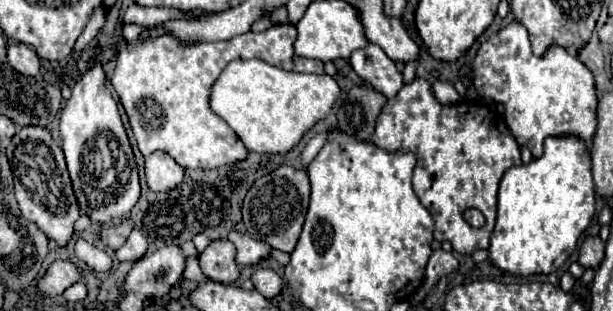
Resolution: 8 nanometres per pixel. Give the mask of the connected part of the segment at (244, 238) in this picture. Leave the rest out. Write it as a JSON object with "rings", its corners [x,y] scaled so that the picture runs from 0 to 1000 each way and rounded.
{"rings":[[[375,743],[372,775],[385,788],[385,846],[388,852],[418,852],[424,833],[440,820],[440,794],[431,775],[411,768],[405,749]]]}

